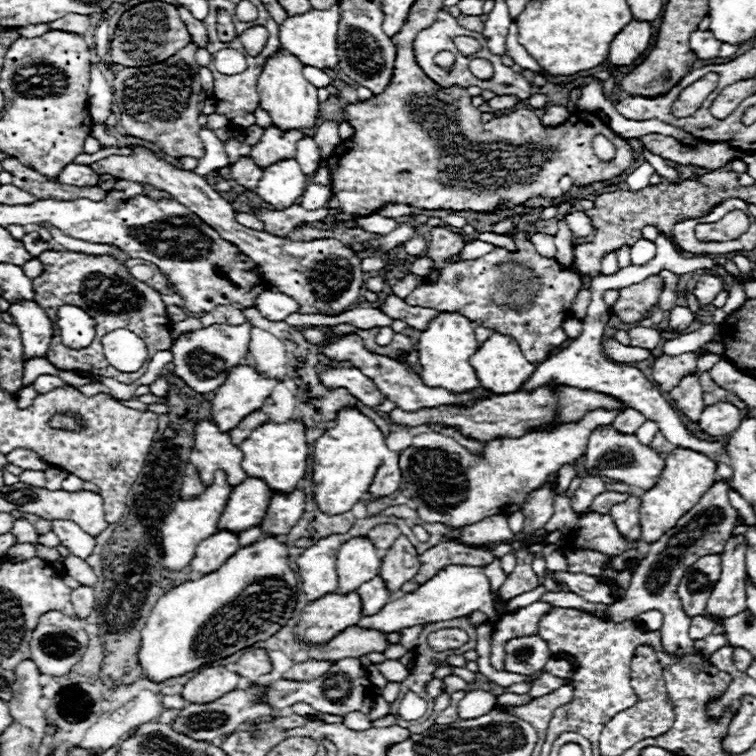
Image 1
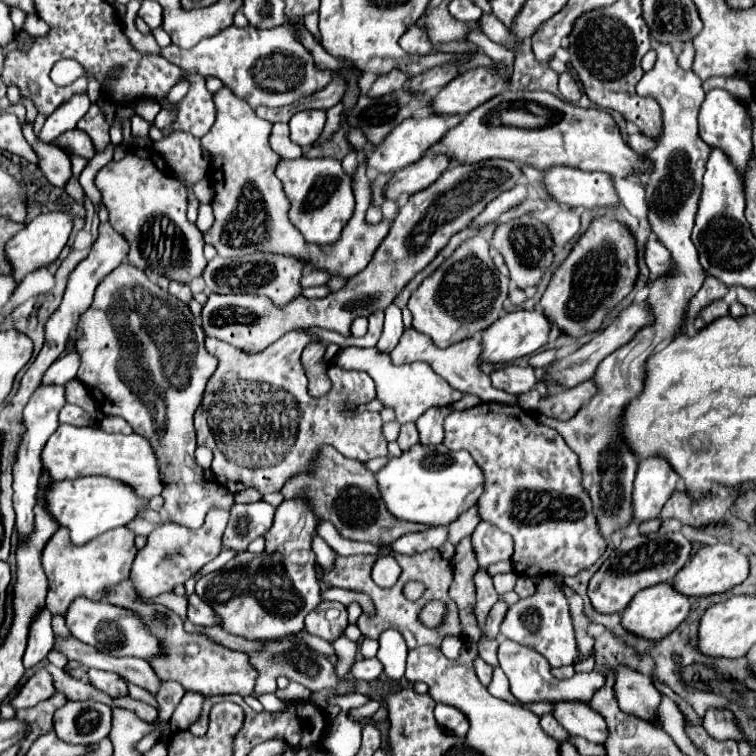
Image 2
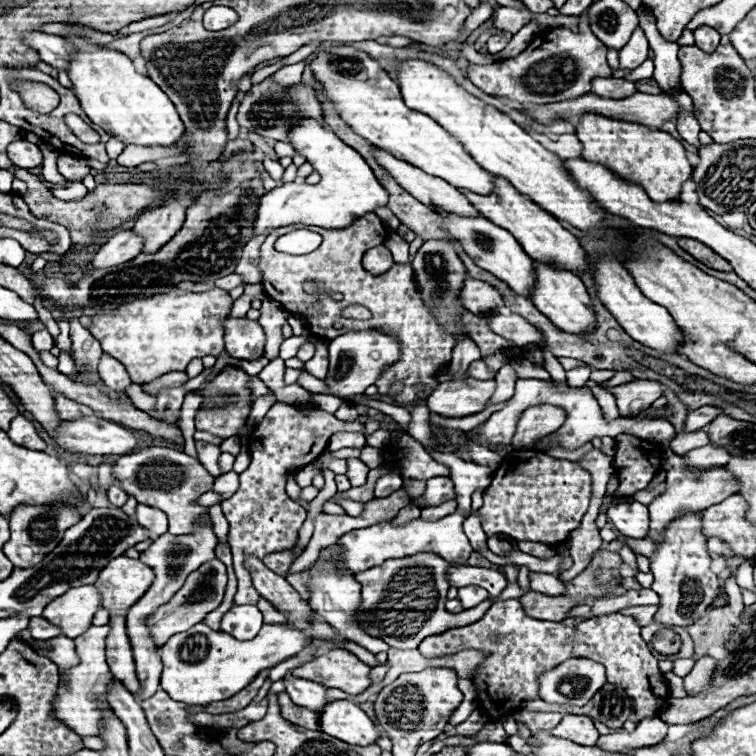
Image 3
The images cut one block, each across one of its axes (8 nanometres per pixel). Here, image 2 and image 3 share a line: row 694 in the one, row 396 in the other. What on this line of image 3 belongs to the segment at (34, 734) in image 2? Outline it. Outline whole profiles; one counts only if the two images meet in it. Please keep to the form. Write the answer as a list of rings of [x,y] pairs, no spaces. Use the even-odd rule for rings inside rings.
[[[52,388],[52,396],[54,396],[54,406],[56,406],[56,412],[62,420],[70,420],[70,418],[78,418],[78,416],[90,416],[94,414],[92,408],[84,406],[84,404],[78,404],[74,400],[68,400],[64,398],[62,394],[58,394],[54,388]]]

